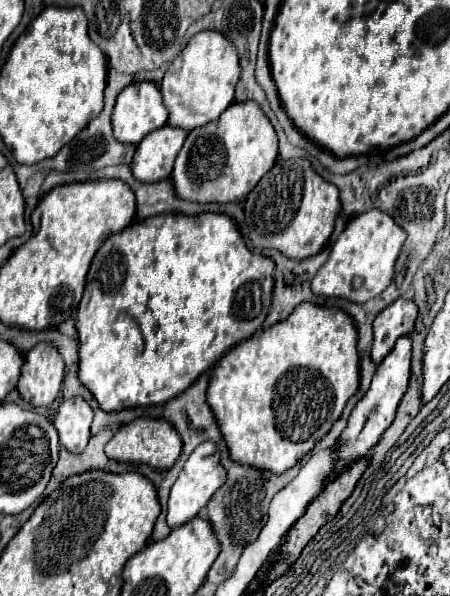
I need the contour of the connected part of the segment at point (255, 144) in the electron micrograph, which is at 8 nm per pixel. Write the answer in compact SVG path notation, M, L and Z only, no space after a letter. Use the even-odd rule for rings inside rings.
M255 101L229 105L217 121L193 129L177 155L171 179L175 195L193 203L233 203L247 197L251 187L277 159L277 133Z

